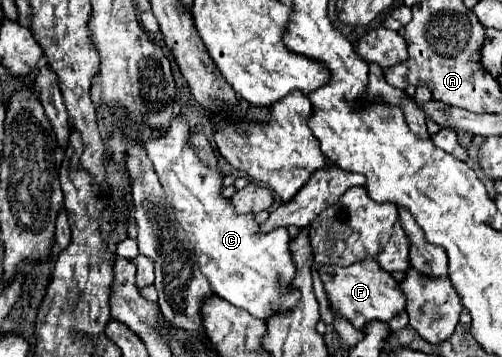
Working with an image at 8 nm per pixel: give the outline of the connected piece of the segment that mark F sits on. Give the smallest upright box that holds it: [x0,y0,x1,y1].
[317,257,405,329]

